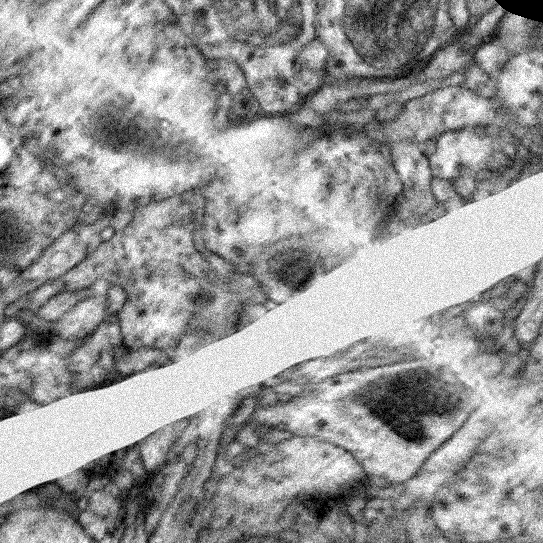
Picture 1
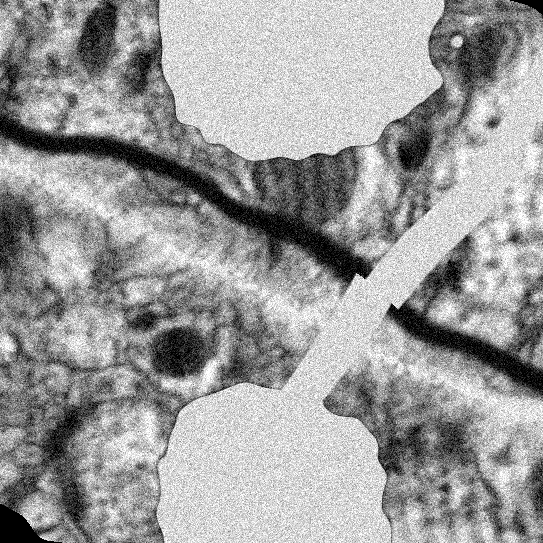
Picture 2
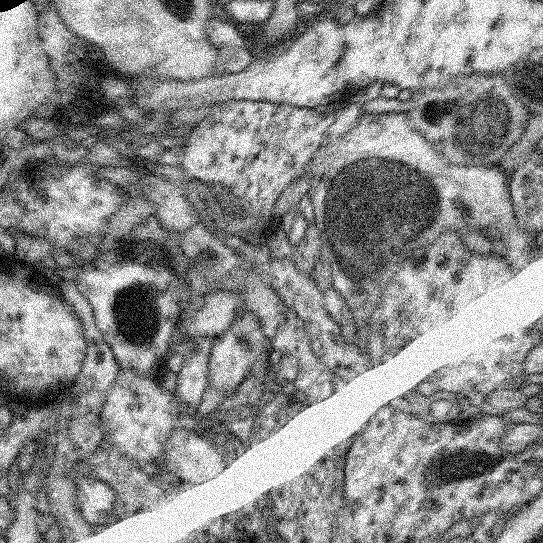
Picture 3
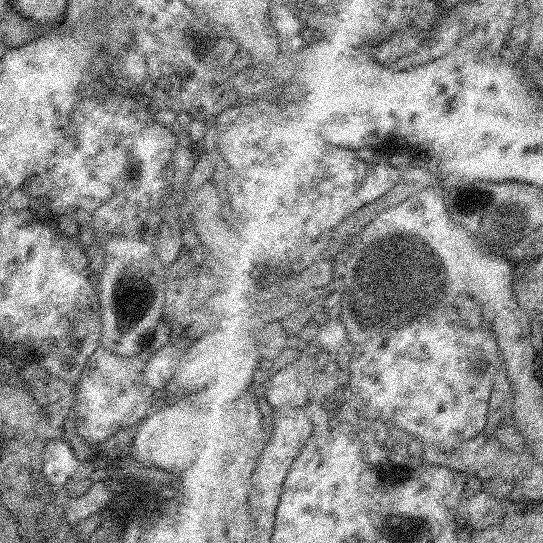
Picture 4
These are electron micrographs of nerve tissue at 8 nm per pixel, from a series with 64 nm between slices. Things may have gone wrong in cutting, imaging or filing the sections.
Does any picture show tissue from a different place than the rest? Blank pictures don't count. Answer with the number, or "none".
none

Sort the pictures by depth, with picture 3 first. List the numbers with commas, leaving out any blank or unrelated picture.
3, 2, 4, 1

